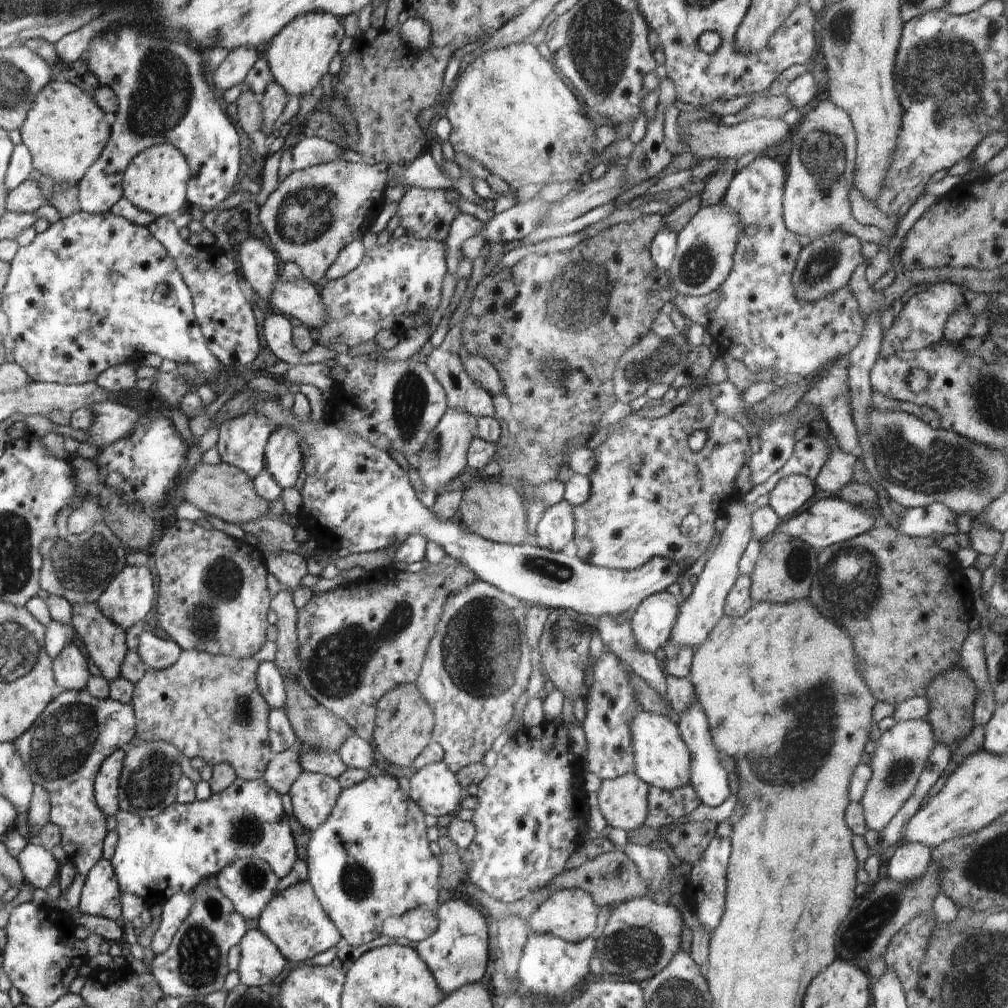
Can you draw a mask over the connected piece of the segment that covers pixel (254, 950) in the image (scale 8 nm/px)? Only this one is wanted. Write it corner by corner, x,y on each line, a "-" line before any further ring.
247,930
239,943
240,982
248,988
260,988
274,980
288,968
289,963
260,930

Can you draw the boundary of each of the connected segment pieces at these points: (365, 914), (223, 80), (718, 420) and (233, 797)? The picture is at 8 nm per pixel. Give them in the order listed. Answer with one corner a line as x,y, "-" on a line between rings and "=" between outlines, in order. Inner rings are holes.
383,774
342,789
326,822
311,832
307,847
309,884
349,946
361,946
381,936
383,922
390,916
403,916
418,906
438,912
441,863
430,851
425,818
420,806
402,792
398,780
=
238,46
236,50
229,52
224,62
212,72
214,88
224,93
226,90
237,86
244,81
257,61
257,50
=
711,381
705,384
704,387
698,387
684,404
678,404
672,412
668,412
662,418
644,418
635,414
635,411
626,414
624,418
621,418
612,426
612,429
608,432
607,439
598,448
593,450
594,454
596,454
596,466
594,466
594,470
588,476
591,483
590,498
583,504
574,505
572,508
575,524
575,536
573,540
574,544
578,547
577,558
584,563
598,567
631,571
641,568
655,557
661,557
664,560
668,559
670,562
675,562
683,574
704,554
716,533
716,520
720,517
725,517
727,507
732,502
741,499
740,492
736,491
736,480
742,468
746,466
749,457
753,454
750,448
748,427
744,427
733,418
728,418
728,416
723,416
717,412
710,394
710,386
712,386
-
695,430
706,430
706,434
708,434
708,440
706,440
706,444
704,444
704,448
700,452
692,452
688,444
688,439
=
237,777
226,790
208,800
182,804
175,801
153,817
140,817
121,809
116,812
118,844
109,862
113,864
122,892
142,898
149,906
162,905
174,894
191,894
204,880
211,881
236,860
258,858
270,866
278,879
286,877
297,861
297,850
281,796
263,778
246,781

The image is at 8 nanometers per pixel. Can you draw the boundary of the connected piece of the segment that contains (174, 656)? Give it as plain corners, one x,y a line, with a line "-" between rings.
143,630
138,638
136,652
149,669
165,670
178,661
183,651
176,642
164,640
150,631

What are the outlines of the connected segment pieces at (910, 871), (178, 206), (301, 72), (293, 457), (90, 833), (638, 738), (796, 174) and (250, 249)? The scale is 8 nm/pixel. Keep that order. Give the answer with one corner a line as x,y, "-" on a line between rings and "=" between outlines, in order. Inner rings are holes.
905,842
897,848
894,856
885,862
883,873
898,884
906,884
924,878
924,872
931,862
931,849
924,844
=
170,143
150,146
130,162
125,171
124,194
136,208
156,217
174,218
189,206
186,188
190,180
190,166
184,154
=
326,12
300,14
268,44
266,58
273,81
282,86
289,97
297,96
304,100
304,96
320,85
322,78
328,74
330,63
338,54
344,36
342,20
336,16
=
277,426
271,434
265,448
265,469
280,489
295,486
303,470
303,456
292,428
=
92,676
86,689
61,690
58,698
50,702
37,723
13,742
14,748
18,750
18,756
29,768
30,778
33,779
34,784
40,784
48,790
51,803
49,823
58,830
60,836
58,844
66,852
67,861
72,862
76,868
76,876
72,884
61,892
56,907
59,910
66,910
66,913
70,913
72,909
79,906
86,876
92,866
103,856
103,843
107,835
107,817
96,801
94,789
96,776
102,762
116,750
131,746
131,741
136,734
136,714
131,704
122,704
122,702
112,700
109,698
109,690
109,682
100,676
=
640,708
632,718
630,733
634,750
634,770
638,778
650,787
662,790
676,790
690,785
692,758
675,720
=
826,96
819,98
819,103
793,129
789,141
792,142
790,157
788,158
788,176
783,192
783,220
784,225
792,234
804,236
811,241
822,238
834,230
844,234
852,234
862,242
875,242
881,246
884,240
884,230
876,226
860,224
852,216
850,208
850,188
854,186
854,172
857,152
857,138
852,122
840,107
835,106
=
248,236
238,250
238,268
260,300
270,303
278,275
278,260
267,242

